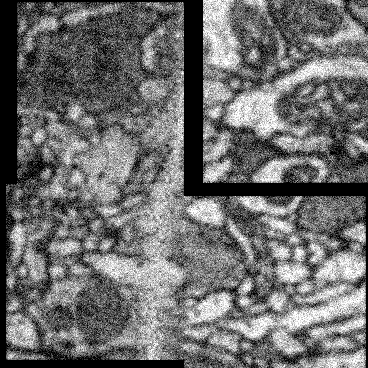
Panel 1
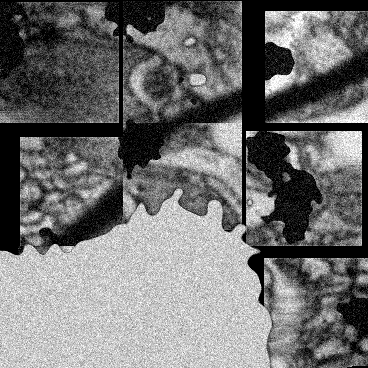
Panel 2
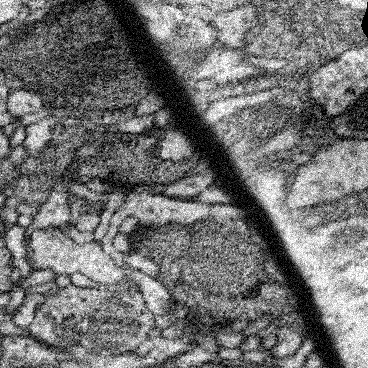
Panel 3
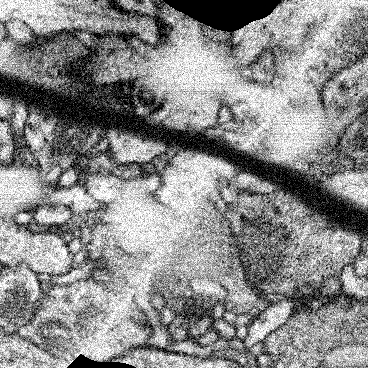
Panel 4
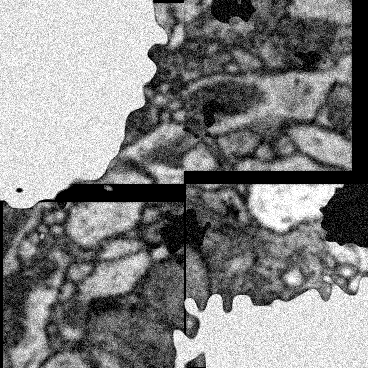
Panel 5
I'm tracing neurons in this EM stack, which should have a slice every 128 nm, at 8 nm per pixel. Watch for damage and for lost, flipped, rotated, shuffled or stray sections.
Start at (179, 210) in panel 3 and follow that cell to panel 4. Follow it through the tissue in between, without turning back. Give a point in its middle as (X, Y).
(109, 190)

